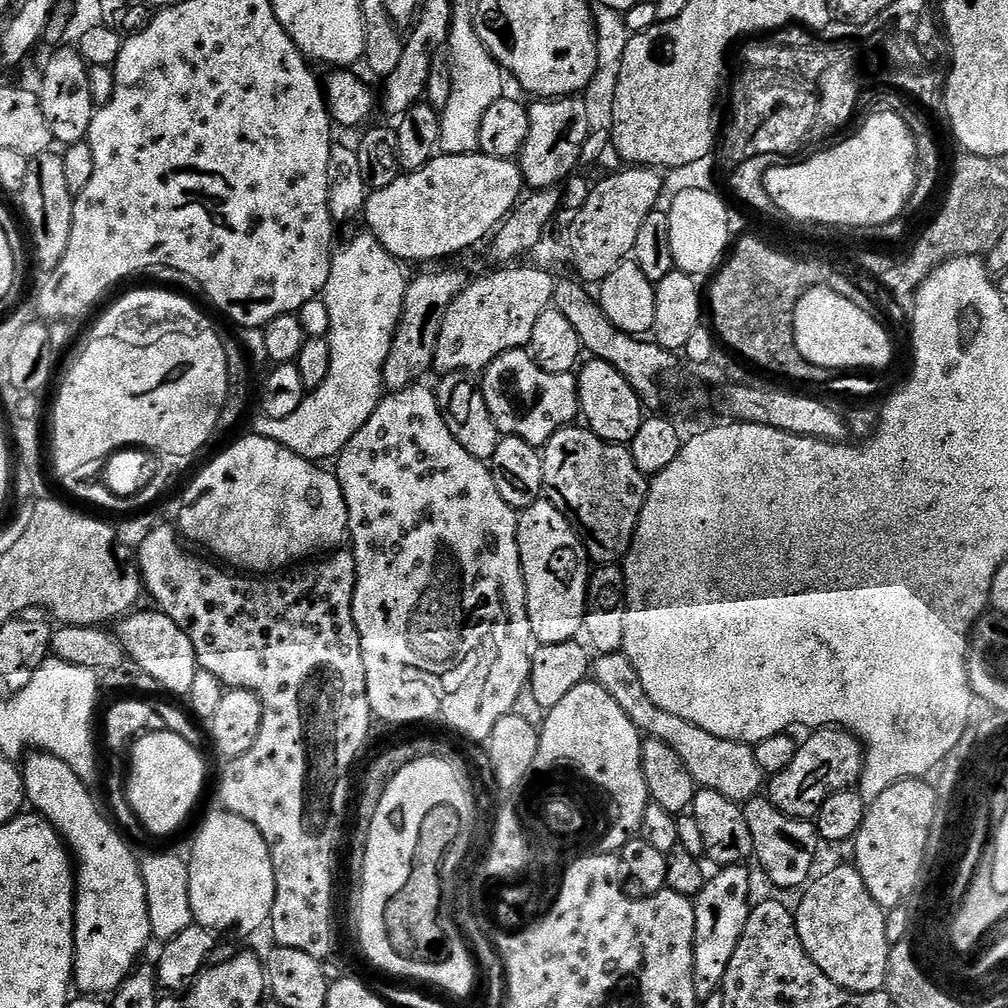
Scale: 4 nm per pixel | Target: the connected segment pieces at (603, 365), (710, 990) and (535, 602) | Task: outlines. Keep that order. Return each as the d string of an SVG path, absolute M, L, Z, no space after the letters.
M595 358L587 362L589 364L585 363L576 376L583 423L591 428L598 438L608 440L612 444L631 445L634 434L638 434L638 426L642 426L646 419L644 405L630 382L626 382L626 378L622 378L622 374L614 370L614 366Z
M737 866L734 868L720 868L717 871L717 876L709 875L704 882L704 889L701 890L695 897L694 903L696 909L694 910L694 990L696 991L697 1001L703 1002L709 1000L712 996L717 995L724 987L724 979L726 978L726 969L730 967L730 958L734 958L734 950L738 950L738 942L742 938L742 930L748 921L748 913L750 911L750 903L748 899L752 896L752 876L748 873L749 869L744 866Z
M546 498L535 500L516 522L520 569L526 586L526 606L537 645L577 639L584 631L590 561L572 524Z

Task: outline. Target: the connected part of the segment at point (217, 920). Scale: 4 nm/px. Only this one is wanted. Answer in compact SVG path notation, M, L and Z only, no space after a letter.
M227 810L219 811L205 818L192 844L192 857L186 860L193 921L216 932L227 928L256 932L272 919L276 893L272 855L260 831L246 818Z

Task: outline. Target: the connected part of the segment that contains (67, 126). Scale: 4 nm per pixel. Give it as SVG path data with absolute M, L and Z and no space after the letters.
M72 46L57 47L51 54L53 56L44 64L44 77L38 87L42 114L46 114L46 126L50 126L50 134L57 145L67 146L87 141L94 111L88 77L90 65Z

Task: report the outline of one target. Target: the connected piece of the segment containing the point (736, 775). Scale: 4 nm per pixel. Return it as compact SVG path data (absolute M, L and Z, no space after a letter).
M623 651L605 652L597 655L594 660L594 680L626 710L630 722L645 737L653 740L666 742L670 750L675 750L678 758L686 762L686 770L694 778L694 782L700 788L709 788L722 798L730 798L735 804L744 805L747 800L755 800L761 795L766 784L766 777L762 766L758 766L756 749L753 745L742 742L730 742L726 738L717 738L714 734L709 734L694 722L685 722L675 714L666 714L654 702L650 702L650 694L642 690L642 682L638 678L638 670L630 662L630 658L624 656Z

